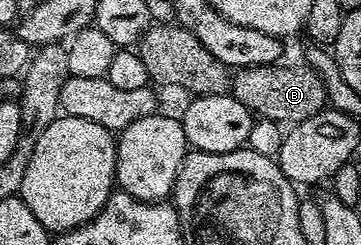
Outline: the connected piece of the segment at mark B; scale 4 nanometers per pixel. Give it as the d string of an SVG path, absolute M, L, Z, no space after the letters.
M277 62L257 68L239 69L231 77L230 95L257 117L283 122L288 126L300 124L306 118L325 111L328 94L318 73L307 66L283 68L282 65L283 63Z

